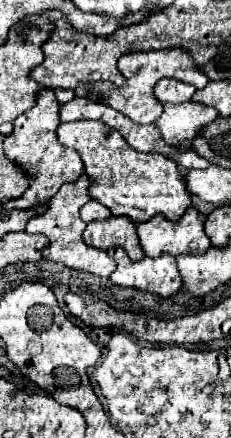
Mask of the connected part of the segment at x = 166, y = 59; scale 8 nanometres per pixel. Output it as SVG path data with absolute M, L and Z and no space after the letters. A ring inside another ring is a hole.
M160 49L160 51L146 51L146 53L126 53L118 61L118 69L126 77L126 83L122 87L114 87L112 83L94 83L94 85L88 85L88 87L85 84L80 84L78 89L75 89L75 95L85 96L86 94L86 97L90 95L90 99L108 103L114 109L118 109L120 113L124 113L126 117L130 117L132 121L142 123L142 125L154 123L162 115L162 105L154 97L154 85L162 77L184 81L188 85L194 85L196 89L204 89L206 83L208 83L206 75L198 73L198 69L194 69L194 63L190 61L190 55L182 53L182 49Z

